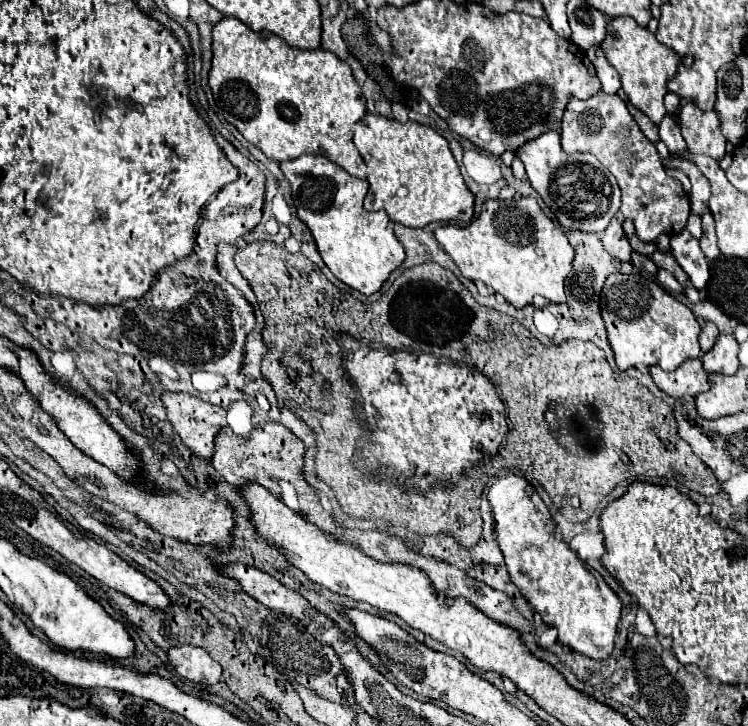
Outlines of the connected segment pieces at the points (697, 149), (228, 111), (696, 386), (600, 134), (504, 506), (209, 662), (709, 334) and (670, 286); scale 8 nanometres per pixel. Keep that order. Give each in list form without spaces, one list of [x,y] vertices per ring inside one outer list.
[[[690,102],[682,106],[680,114],[680,130],[690,152],[722,160],[726,138],[720,134],[718,116],[714,112],[702,112]]]
[[[222,18],[214,30],[212,30],[212,66],[210,66],[210,72],[208,72],[208,86],[212,90],[212,96],[216,100],[216,106],[218,110],[222,112],[224,120],[228,124],[232,124],[250,144],[254,144],[256,148],[260,148],[268,158],[272,160],[278,160],[278,162],[284,162],[284,160],[294,160],[302,154],[320,154],[320,156],[326,156],[328,160],[336,162],[340,168],[344,168],[348,174],[356,176],[356,178],[366,178],[366,164],[360,156],[360,152],[356,150],[354,142],[352,142],[352,130],[354,134],[354,128],[356,128],[356,122],[362,120],[364,112],[366,112],[366,100],[362,98],[362,90],[360,86],[356,84],[354,76],[352,76],[352,70],[348,64],[344,64],[342,60],[338,60],[332,52],[326,52],[322,48],[318,50],[300,50],[300,48],[292,48],[288,46],[282,38],[278,38],[276,34],[268,32],[268,30],[262,30],[262,32],[254,32],[250,30],[246,24],[242,24],[240,20],[236,18]]]
[[[686,360],[678,366],[674,372],[664,372],[658,366],[650,368],[654,384],[672,398],[684,398],[684,396],[698,396],[708,390],[708,374],[702,368],[702,362]]]
[[[598,92],[588,100],[568,102],[560,136],[564,152],[590,152],[614,174],[622,190],[620,212],[634,222],[642,242],[654,242],[660,234],[676,236],[686,228],[688,196],[682,184],[666,174],[656,146],[642,134],[620,96]]]
[[[506,474],[498,478],[488,492],[488,502],[510,580],[518,586],[520,594],[532,610],[540,614],[544,624],[558,628],[558,642],[562,646],[592,660],[606,660],[614,650],[622,610],[620,598],[610,588],[608,594],[600,590],[594,570],[590,570],[554,532],[554,522],[546,504],[522,476]]]
[[[174,646],[168,652],[170,664],[176,668],[176,672],[192,682],[202,684],[216,684],[220,680],[222,668],[218,662],[210,658],[210,654],[204,648],[198,646]]]
[[[706,322],[704,328],[702,328],[702,332],[700,332],[700,348],[702,348],[702,352],[708,352],[716,344],[716,340],[718,340],[718,328],[716,328],[716,324]]]
[[[658,270],[656,278],[658,278],[658,282],[660,282],[668,292],[672,292],[672,294],[682,294],[684,286],[682,286],[668,270]]]

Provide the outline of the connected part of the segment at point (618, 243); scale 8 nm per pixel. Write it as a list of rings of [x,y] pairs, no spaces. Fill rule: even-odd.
[[[614,218],[610,222],[610,226],[604,230],[604,236],[602,236],[602,244],[606,248],[606,252],[618,260],[624,260],[624,262],[630,262],[630,254],[632,254],[632,248],[628,244],[628,238],[622,230],[622,222],[618,222],[618,218]]]

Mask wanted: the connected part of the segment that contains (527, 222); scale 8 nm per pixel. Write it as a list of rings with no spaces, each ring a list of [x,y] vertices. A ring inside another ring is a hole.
[[[534,198],[486,200],[474,222],[466,226],[440,226],[434,230],[434,236],[464,278],[492,286],[514,308],[532,304],[534,296],[566,302],[564,278],[572,270],[574,248]]]

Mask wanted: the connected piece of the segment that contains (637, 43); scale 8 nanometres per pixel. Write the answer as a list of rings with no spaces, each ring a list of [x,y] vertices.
[[[626,16],[614,18],[608,24],[608,34],[600,48],[604,50],[606,60],[620,74],[622,90],[626,92],[630,104],[640,108],[654,124],[658,124],[658,120],[662,120],[662,116],[666,116],[662,98],[668,92],[666,82],[676,74],[678,56],[670,48],[658,44],[658,40],[654,38],[654,34],[648,28],[638,26],[632,18],[626,18]]]

